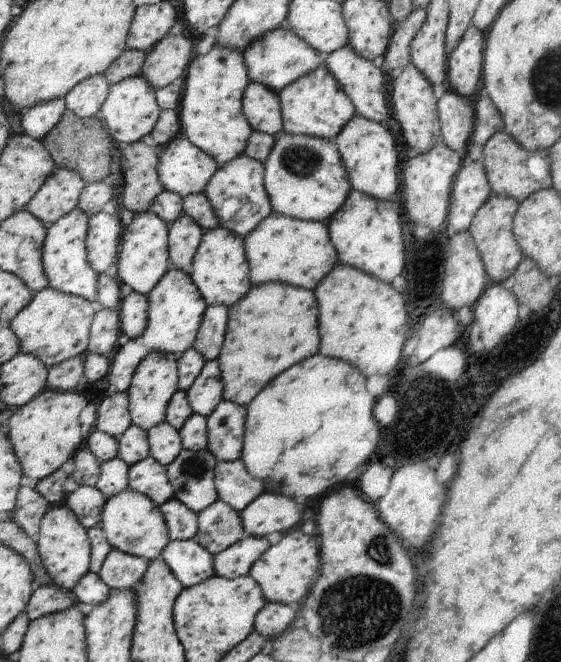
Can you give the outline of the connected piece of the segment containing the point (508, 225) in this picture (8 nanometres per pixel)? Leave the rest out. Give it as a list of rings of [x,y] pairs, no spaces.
[[[492,194],[490,199],[475,215],[474,222],[469,228],[473,235],[480,255],[482,256],[487,276],[491,282],[510,284],[518,266],[525,258],[514,233],[514,218],[521,208],[521,203],[511,197],[502,197]]]

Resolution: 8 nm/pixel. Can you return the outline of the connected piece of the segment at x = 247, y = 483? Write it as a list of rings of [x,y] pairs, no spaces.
[[[243,459],[218,461],[216,488],[219,498],[227,501],[237,512],[243,512],[255,499],[265,493],[263,481],[248,471]]]

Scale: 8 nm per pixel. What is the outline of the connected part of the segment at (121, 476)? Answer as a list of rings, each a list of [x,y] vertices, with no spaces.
[[[121,457],[102,463],[101,476],[96,487],[109,500],[112,496],[130,488],[129,473],[131,467]]]

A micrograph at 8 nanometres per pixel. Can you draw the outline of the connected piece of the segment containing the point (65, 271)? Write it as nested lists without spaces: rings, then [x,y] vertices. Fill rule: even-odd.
[[[77,207],[73,212],[64,216],[57,223],[47,227],[46,246],[43,249],[43,264],[50,286],[64,293],[90,300],[99,307],[98,302],[98,272],[90,263],[86,245],[90,230],[90,216]]]

